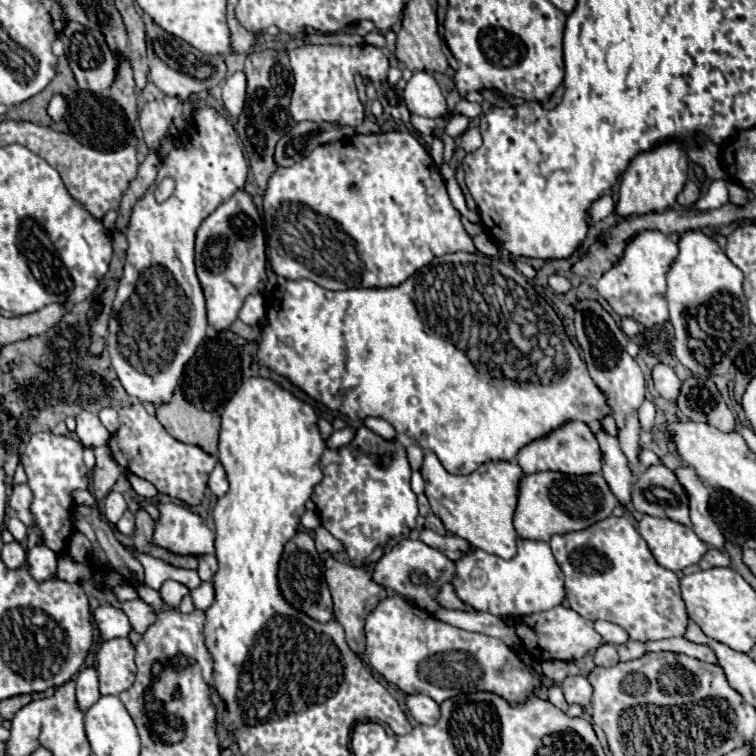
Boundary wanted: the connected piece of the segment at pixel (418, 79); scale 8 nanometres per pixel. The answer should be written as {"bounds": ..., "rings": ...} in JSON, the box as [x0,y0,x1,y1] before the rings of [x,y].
{"bounds":[404,72,448,118],"rings":[[[416,72],[404,90],[406,106],[412,114],[426,116],[426,118],[438,118],[448,112],[446,100],[440,92],[438,82],[428,72]]]}

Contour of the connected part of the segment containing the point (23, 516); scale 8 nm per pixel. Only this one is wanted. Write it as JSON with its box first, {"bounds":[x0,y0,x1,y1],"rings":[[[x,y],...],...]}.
{"bounds":[10,484,34,526],"rings":[[[26,484],[14,486],[14,492],[10,496],[10,516],[22,520],[26,526],[34,524],[34,516],[30,512],[32,504],[32,490]]]}

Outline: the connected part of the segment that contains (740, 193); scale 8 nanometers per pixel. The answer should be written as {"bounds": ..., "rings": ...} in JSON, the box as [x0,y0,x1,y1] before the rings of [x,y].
{"bounds":[728,182,746,206],"rings":[[[728,182],[728,192],[730,192],[730,202],[732,204],[738,204],[738,206],[742,206],[744,204],[744,196],[746,196],[746,188],[742,188],[740,184],[736,184],[736,182]]]}

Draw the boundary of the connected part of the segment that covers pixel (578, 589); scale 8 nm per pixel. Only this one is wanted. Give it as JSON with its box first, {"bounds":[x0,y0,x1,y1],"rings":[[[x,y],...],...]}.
{"bounds":[550,516,688,642],"rings":[[[610,516],[606,520],[596,522],[594,526],[586,528],[586,530],[552,536],[550,546],[556,556],[556,562],[560,564],[560,568],[566,574],[568,604],[580,616],[584,616],[592,622],[594,620],[614,622],[628,632],[630,640],[636,640],[636,642],[684,636],[684,632],[688,628],[688,614],[686,614],[686,604],[680,596],[678,576],[674,572],[662,568],[660,564],[656,564],[644,538],[638,534],[638,530],[634,528],[634,524],[628,518]]]}

